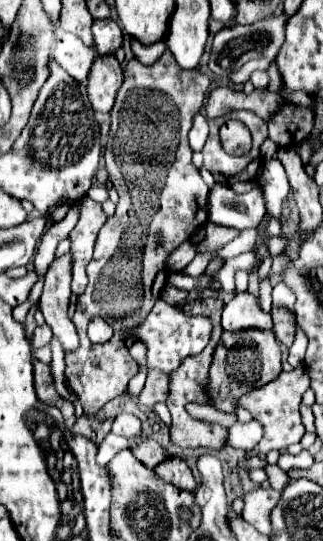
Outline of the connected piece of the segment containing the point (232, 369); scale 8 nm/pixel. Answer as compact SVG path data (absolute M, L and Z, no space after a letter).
M244 329L236 333L222 333L220 343L214 351L214 361L210 367L210 381L208 381L208 391L210 399L214 401L212 405L220 411L236 411L238 399L250 393L252 389L258 389L270 381L274 381L280 371L280 343L276 343L276 337L272 331L262 331L262 329Z

